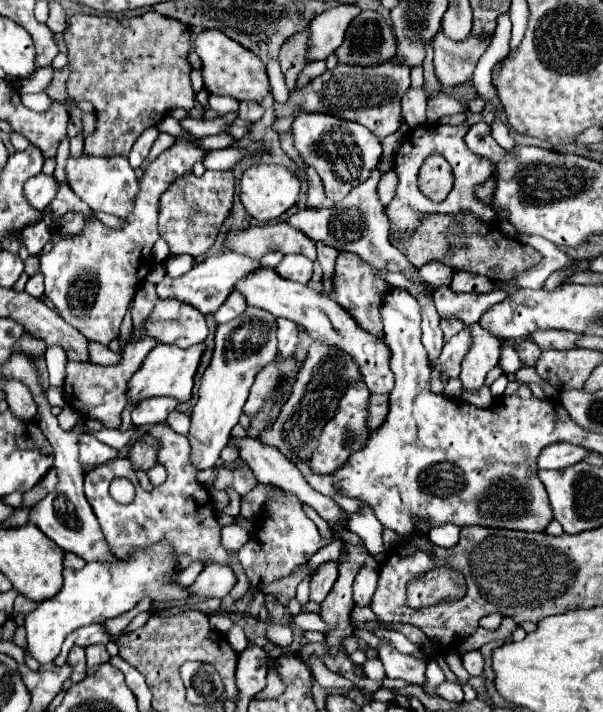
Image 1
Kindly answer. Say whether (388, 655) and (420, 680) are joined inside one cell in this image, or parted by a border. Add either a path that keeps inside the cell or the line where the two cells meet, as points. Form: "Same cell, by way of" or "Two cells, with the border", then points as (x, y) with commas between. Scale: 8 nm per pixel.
Same cell, by way of (400, 672)

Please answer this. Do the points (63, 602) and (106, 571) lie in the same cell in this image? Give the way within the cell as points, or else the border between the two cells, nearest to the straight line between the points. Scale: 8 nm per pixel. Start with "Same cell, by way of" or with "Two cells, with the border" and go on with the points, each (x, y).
Same cell, by way of (80, 594)

